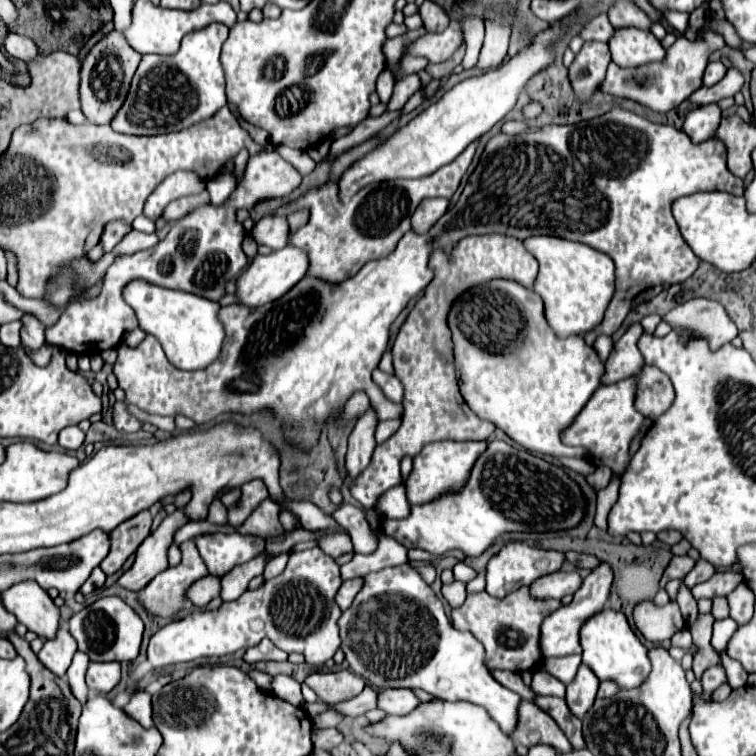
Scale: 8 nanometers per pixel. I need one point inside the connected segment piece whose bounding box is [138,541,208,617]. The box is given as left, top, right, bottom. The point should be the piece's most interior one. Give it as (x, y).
(164, 595)

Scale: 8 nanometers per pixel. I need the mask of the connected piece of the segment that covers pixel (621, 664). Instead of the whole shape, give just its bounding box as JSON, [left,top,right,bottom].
[580,609,650,689]

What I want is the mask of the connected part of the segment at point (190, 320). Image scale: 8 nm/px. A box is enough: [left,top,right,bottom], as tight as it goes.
[122,279,224,371]

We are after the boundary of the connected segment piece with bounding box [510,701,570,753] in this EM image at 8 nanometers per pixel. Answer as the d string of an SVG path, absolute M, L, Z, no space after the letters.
M522 701L518 707L518 723L514 733L510 735L514 743L532 747L538 743L552 745L560 753L570 751L570 741L566 741L566 735L562 729L558 729L556 721L536 707L536 703Z

